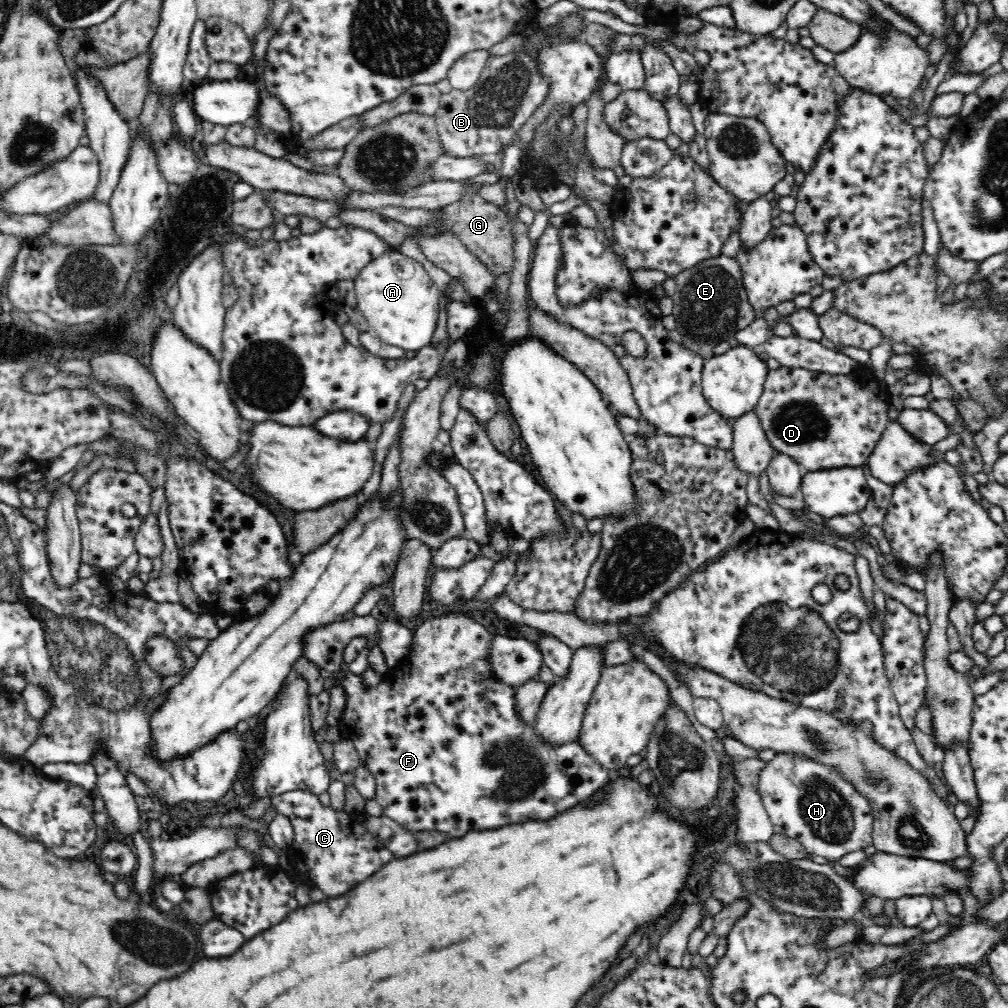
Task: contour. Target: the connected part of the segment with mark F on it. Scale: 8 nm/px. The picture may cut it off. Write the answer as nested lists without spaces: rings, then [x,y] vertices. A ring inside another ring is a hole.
[[[474,610],[460,612],[448,612],[433,616],[430,620],[425,620],[413,630],[414,633],[414,652],[408,660],[408,666],[404,668],[404,692],[400,688],[394,688],[394,684],[377,683],[374,686],[364,685],[362,675],[355,675],[345,670],[342,684],[347,694],[346,706],[342,719],[338,724],[341,740],[352,742],[357,751],[362,764],[368,767],[376,781],[375,799],[383,808],[383,814],[407,828],[409,831],[428,831],[437,830],[448,835],[448,838],[464,836],[470,830],[490,830],[496,826],[506,826],[512,822],[528,822],[528,820],[540,820],[552,818],[565,810],[575,807],[582,803],[586,798],[592,796],[600,788],[606,786],[609,778],[612,778],[612,770],[604,769],[584,750],[584,747],[577,741],[570,741],[564,745],[550,745],[548,742],[540,741],[532,723],[524,722],[519,714],[516,714],[514,688],[504,682],[492,677],[489,669],[490,638],[492,634],[484,629],[476,617],[473,616]]]

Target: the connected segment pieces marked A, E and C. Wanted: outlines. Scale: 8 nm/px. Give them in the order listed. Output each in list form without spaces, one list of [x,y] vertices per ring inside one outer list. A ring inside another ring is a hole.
[[[387,250],[382,256],[371,260],[354,280],[357,307],[369,324],[369,331],[383,343],[406,350],[420,350],[432,344],[432,336],[439,324],[440,291],[432,282],[428,271],[417,260],[401,251]]]
[[[719,255],[672,276],[672,279],[677,284],[675,295],[671,297],[671,315],[675,320],[674,330],[680,335],[678,343],[698,353],[703,360],[715,355],[712,351],[714,346],[734,338],[738,330],[746,328],[754,320],[738,263]]]
[[[293,790],[285,795],[271,797],[272,808],[277,812],[287,816],[292,823],[294,829],[294,842],[289,845],[289,848],[298,851],[292,852],[292,860],[296,862],[295,869],[302,874],[306,874],[314,886],[322,891],[327,897],[341,896],[346,892],[358,886],[360,882],[365,882],[371,878],[382,866],[388,864],[395,858],[392,853],[386,850],[382,842],[376,837],[372,837],[370,832],[364,829],[365,812],[362,813],[338,813],[330,807],[322,807],[318,796],[306,793],[300,790]]]

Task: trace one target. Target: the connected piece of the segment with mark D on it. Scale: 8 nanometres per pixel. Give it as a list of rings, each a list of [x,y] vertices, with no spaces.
[[[780,366],[768,370],[763,394],[754,408],[760,425],[777,454],[790,456],[806,472],[830,469],[832,467],[862,467],[891,420],[889,402],[880,398],[881,386],[870,380],[862,380],[852,372],[830,374],[805,368]]]

